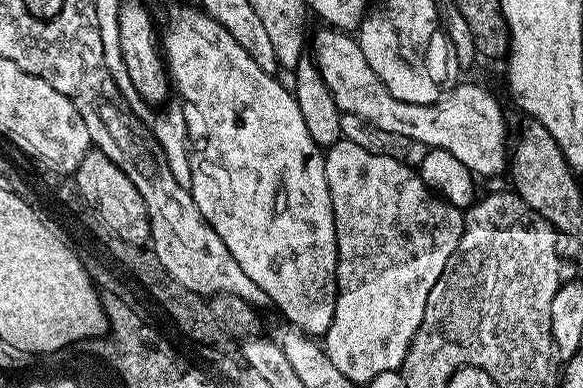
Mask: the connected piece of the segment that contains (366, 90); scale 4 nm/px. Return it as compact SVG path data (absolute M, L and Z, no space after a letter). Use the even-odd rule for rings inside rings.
M323 28L323 31L315 38L315 54L313 53L315 67L319 69L321 80L325 80L325 88L333 96L337 108L344 114L361 116L369 124L381 128L381 132L394 132L397 136L409 136L412 140L421 140L432 150L444 150L453 152L465 168L471 170L472 175L484 176L502 175L505 170L505 163L509 158L509 138L507 142L507 118L499 107L499 102L483 86L474 86L467 82L459 86L455 91L444 93L439 101L433 104L405 104L405 100L397 100L381 84L377 72L369 68L369 60L365 60L365 52L361 52L358 41L350 33L334 28Z

